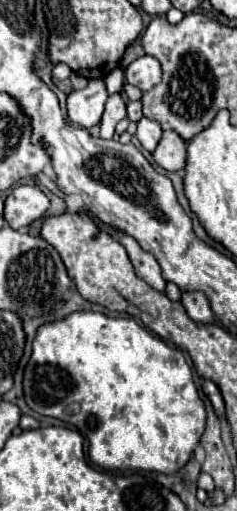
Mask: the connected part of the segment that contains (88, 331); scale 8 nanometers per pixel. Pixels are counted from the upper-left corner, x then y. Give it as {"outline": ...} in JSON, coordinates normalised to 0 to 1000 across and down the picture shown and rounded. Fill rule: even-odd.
{"outline":[[[316,609],[316,613],[283,616],[274,624],[173,636],[156,644],[148,663],[139,663],[131,699],[105,714],[97,773],[105,773],[105,789],[148,808],[274,824],[300,836],[316,836],[350,855],[367,855],[367,863],[376,863],[376,902],[392,910],[435,914],[435,918],[603,918],[603,922],[662,922],[662,926],[738,926],[797,902],[797,894],[814,890],[814,879],[840,867],[840,859],[857,851],[857,840],[865,840],[865,796],[857,796],[857,785],[831,773],[823,750],[806,742],[806,722],[797,722],[772,691],[747,679],[705,675],[688,663],[671,663],[637,648],[620,648],[561,620],[451,620],[451,616],[409,613],[409,609]]]}

